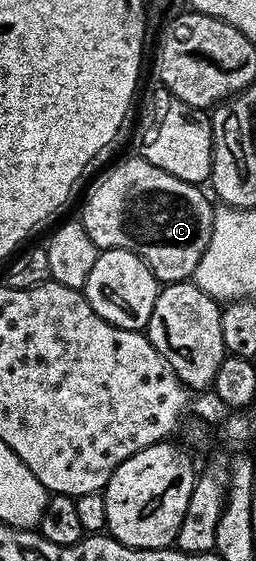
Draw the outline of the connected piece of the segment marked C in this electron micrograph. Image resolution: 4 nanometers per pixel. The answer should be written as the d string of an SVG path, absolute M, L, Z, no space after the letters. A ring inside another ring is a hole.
M139 158L120 160L113 168L108 168L88 188L84 196L84 217L82 223L86 234L90 234L97 249L121 248L138 254L150 266L157 280L164 284L174 284L177 280L188 280L193 275L210 242L212 233L212 213L214 204L204 197L204 188L182 182L166 170L158 170L150 162Z

